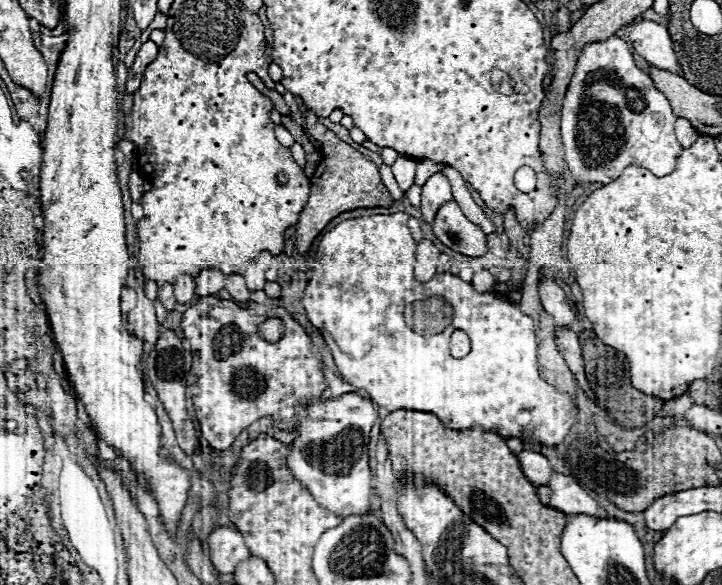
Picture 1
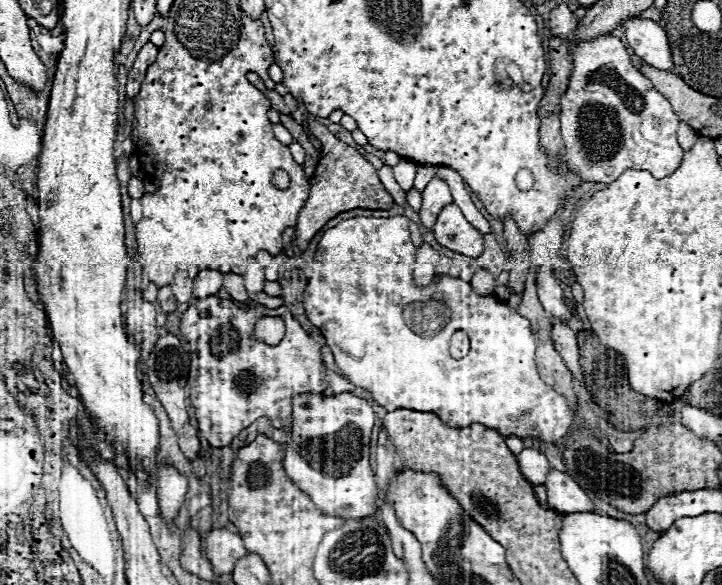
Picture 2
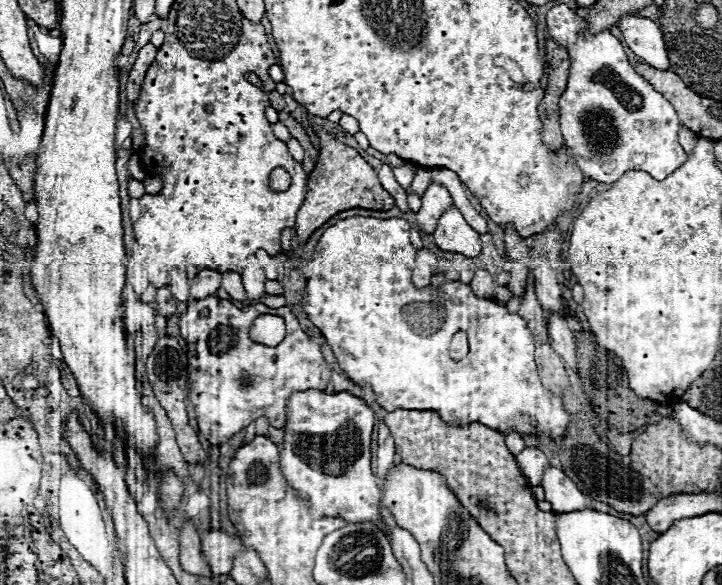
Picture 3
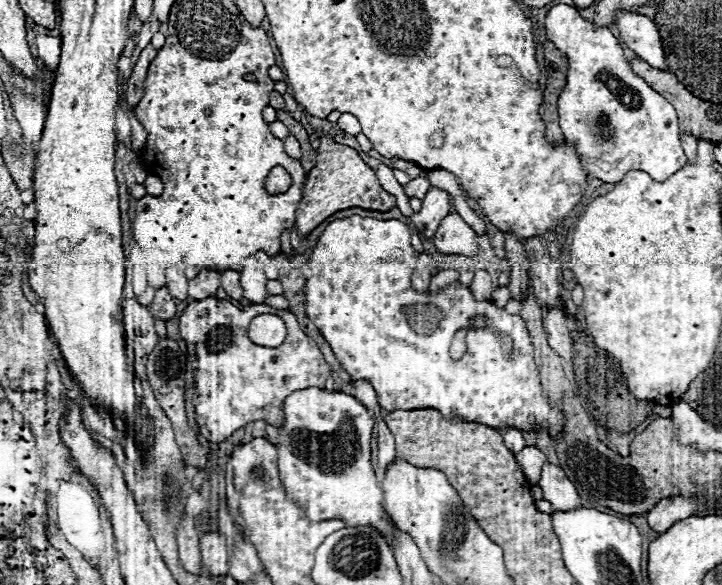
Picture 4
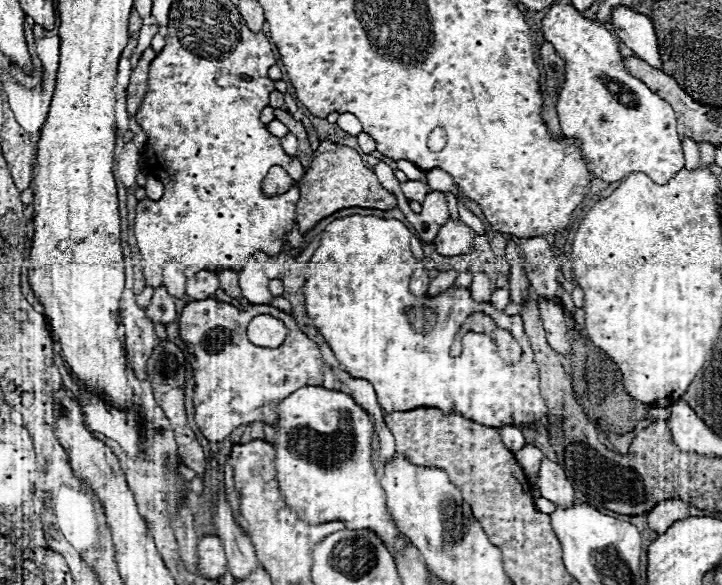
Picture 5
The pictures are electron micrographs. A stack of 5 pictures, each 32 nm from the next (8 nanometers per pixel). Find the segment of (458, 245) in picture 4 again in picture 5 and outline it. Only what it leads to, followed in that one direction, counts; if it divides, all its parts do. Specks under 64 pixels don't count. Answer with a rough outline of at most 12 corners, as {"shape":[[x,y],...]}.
{"shape":[[448,218],[436,238],[438,254],[462,256],[474,248],[474,232]]}

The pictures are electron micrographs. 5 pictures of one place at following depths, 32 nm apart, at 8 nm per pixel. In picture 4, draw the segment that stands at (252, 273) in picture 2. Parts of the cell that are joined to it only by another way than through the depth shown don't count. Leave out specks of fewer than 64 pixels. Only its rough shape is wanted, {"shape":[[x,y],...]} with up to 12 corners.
{"shape":[[250,256],[240,270],[240,284],[250,302],[268,298],[266,276]]}

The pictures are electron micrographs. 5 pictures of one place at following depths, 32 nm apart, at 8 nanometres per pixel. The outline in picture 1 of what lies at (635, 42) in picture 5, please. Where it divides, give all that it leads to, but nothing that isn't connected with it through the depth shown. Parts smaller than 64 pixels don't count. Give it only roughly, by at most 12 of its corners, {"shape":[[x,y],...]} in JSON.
{"shape":[[634,22],[628,38],[652,66],[680,74],[666,26]]}

